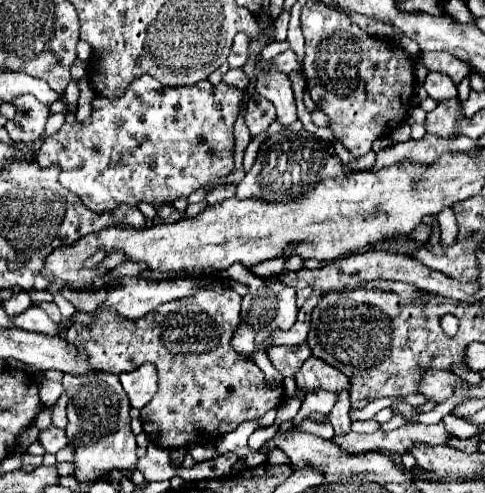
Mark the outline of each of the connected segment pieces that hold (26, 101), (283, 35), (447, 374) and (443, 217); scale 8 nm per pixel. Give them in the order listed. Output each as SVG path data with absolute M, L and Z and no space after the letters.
M23 95L13 103L17 107L17 115L5 125L9 137L15 137L15 141L23 141L23 143L37 141L45 129L49 107L39 103L33 95Z
M283 10L275 21L275 39L283 41L287 38L287 31L289 25L290 14Z
M429 369L427 373L423 373L423 381L419 385L419 391L429 401L435 401L439 405L439 403L447 401L455 393L457 387L469 387L469 383L451 371Z
M445 207L439 213L439 225L441 225L441 245L443 247L451 247L457 241L457 223L455 223L455 215L451 207Z

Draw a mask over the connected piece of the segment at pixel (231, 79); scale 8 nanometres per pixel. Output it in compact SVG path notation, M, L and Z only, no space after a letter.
M229 69L225 75L223 75L223 83L227 85L233 85L241 91L247 91L249 89L249 77L243 69Z

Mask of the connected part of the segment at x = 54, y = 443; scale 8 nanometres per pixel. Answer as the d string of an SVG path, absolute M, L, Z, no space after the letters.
M49 427L49 429L45 429L45 431L39 433L39 443L47 449L47 453L57 453L65 445L69 445L69 437L65 435L63 429Z

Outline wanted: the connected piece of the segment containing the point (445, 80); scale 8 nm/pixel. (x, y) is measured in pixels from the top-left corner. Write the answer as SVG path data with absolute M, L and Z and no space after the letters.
M427 73L427 79L425 79L423 87L429 93L429 97L435 99L435 101L445 101L445 99L457 97L455 83L443 73Z

